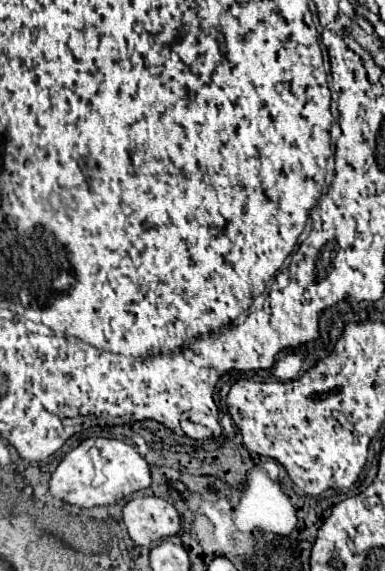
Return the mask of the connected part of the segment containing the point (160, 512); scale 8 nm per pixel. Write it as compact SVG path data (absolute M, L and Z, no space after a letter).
M135 497L123 507L123 523L135 545L155 545L179 533L179 513L159 497Z

